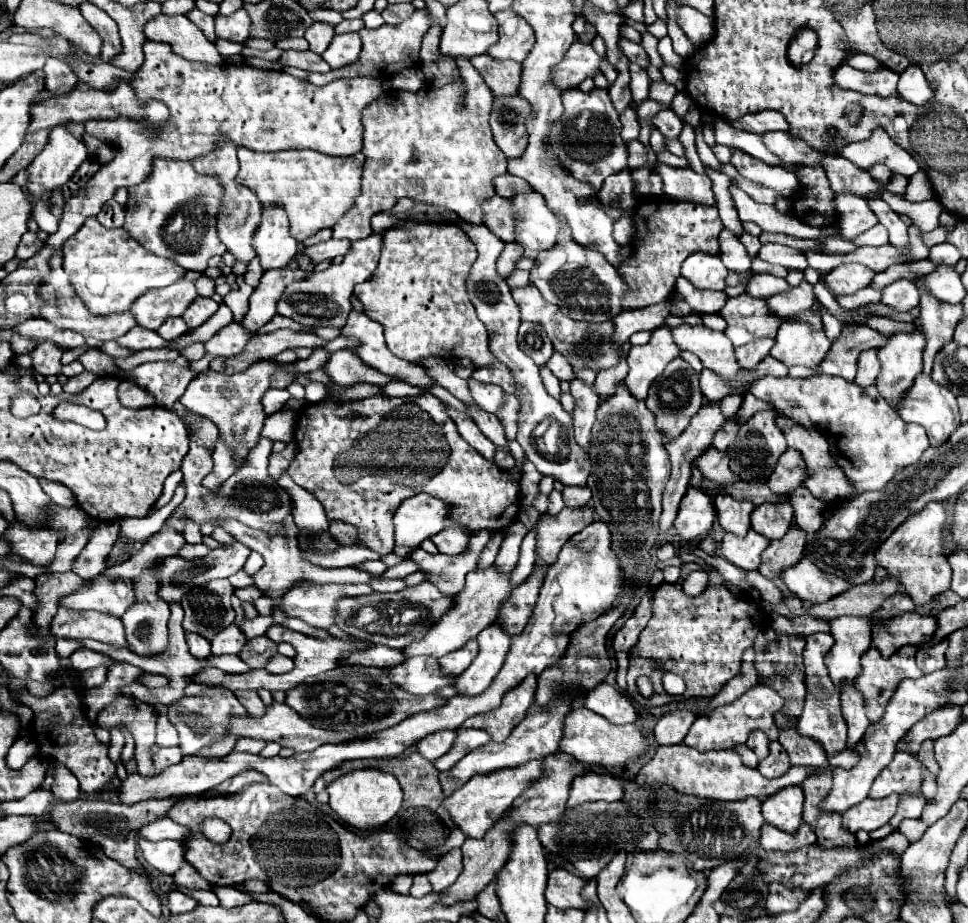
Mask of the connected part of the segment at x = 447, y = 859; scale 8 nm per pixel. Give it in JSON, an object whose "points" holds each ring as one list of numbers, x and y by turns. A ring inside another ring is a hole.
{"points":[[454,849,450,853,446,853,442,859,438,859,438,865,434,871,428,873,428,879,434,887,434,891,442,891,446,887,450,887,458,875,462,873,462,853,460,849]]}

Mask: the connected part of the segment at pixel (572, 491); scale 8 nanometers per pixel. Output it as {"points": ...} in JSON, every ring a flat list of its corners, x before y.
{"points":[[565,486,562,491,565,506,577,508,587,504,592,498,592,490,586,487]]}

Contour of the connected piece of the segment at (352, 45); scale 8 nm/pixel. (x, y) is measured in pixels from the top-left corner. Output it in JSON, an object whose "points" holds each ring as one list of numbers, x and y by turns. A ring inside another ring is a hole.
{"points":[[346,33,346,35,336,35,330,47,322,53,322,59,328,61,332,69,346,67,358,59,362,51,362,41,358,33]]}

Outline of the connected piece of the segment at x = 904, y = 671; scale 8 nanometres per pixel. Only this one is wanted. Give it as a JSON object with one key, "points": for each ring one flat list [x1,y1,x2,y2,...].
{"points":[[906,645,896,652,906,653,906,655,894,655,894,657,884,657,876,648,871,647,861,657,861,665,864,667,862,675,856,679,856,687,860,693,864,693,864,701,866,701,866,715,872,723,880,721,884,715,884,709,890,701,890,697,896,691,896,685,904,679,904,677,920,677,922,671,918,669,914,659,918,651,916,645]]}

